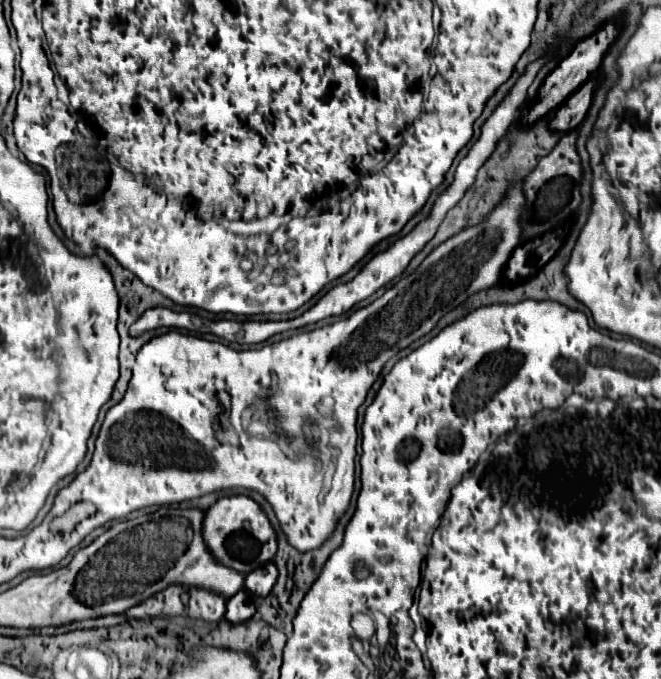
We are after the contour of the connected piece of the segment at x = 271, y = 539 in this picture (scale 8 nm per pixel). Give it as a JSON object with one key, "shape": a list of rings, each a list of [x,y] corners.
{"shape":[[[247,496],[221,498],[211,508],[207,508],[205,524],[203,524],[203,540],[209,552],[213,552],[215,560],[221,560],[221,564],[241,574],[249,574],[265,566],[267,562],[273,560],[277,552],[275,530],[271,528],[259,504]]]}

